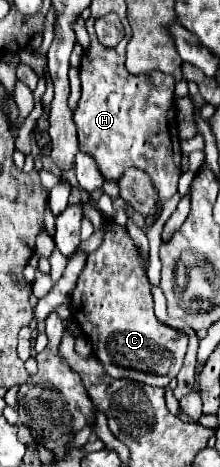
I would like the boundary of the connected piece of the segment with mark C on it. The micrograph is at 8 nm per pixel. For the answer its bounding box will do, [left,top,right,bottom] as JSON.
[71,203,187,387]

